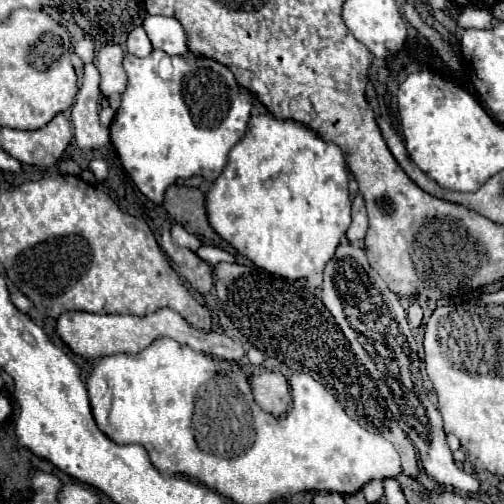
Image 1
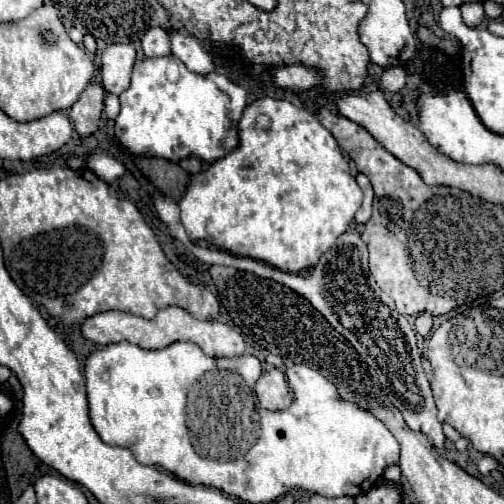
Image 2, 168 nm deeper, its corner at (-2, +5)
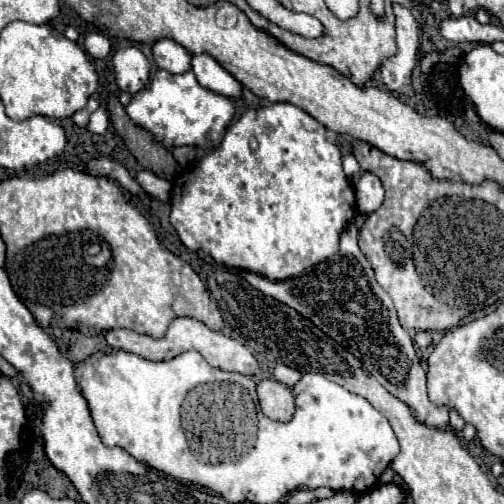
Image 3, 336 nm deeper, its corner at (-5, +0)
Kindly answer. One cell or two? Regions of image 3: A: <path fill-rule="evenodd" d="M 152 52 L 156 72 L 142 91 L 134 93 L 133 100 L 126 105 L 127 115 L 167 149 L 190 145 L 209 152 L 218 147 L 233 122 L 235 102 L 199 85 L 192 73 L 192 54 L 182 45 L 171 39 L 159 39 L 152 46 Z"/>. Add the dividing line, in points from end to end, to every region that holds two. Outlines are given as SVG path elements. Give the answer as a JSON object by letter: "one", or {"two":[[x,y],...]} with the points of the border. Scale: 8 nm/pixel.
{"A":{"two":[[157,67],[173,74],[191,71]]}}

